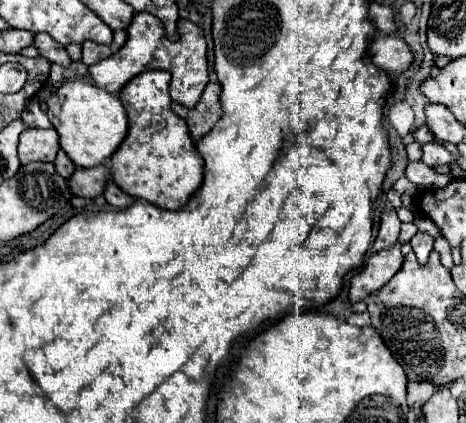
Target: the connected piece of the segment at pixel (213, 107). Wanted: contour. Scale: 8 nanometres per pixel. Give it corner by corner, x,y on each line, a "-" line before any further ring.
209,82
201,100
197,102
197,106
193,110
181,108
179,104
173,102
173,110
183,116
189,122
189,134
193,140
199,140
203,134
207,134
215,122
221,118
221,104
219,104
219,94
221,94
221,86
218,83

